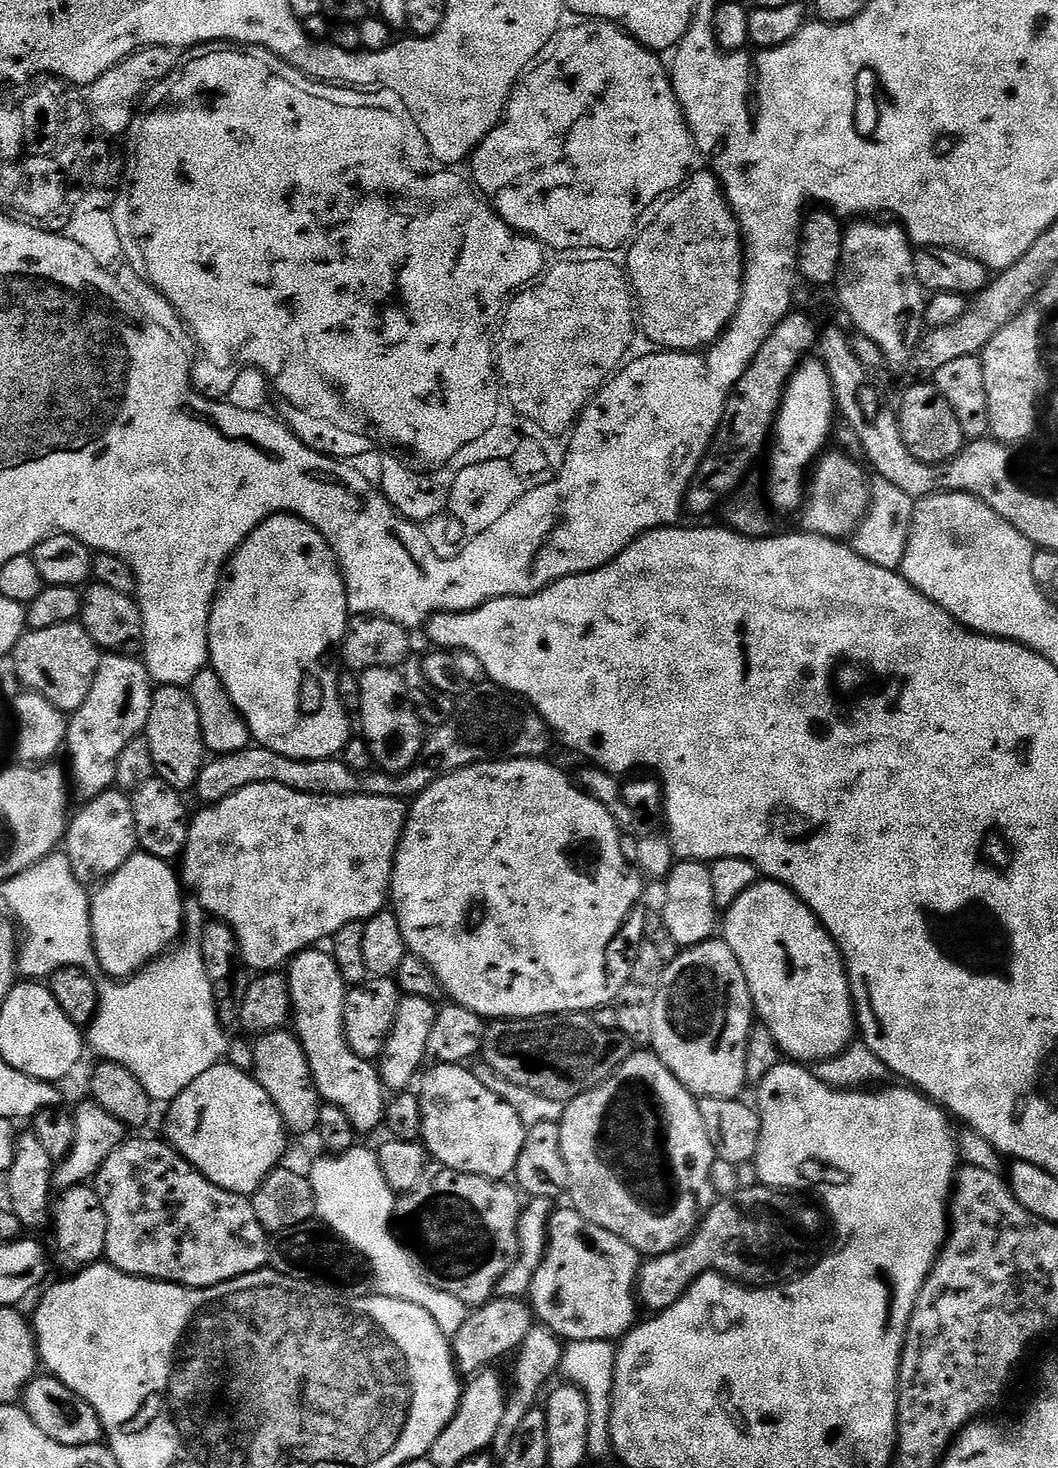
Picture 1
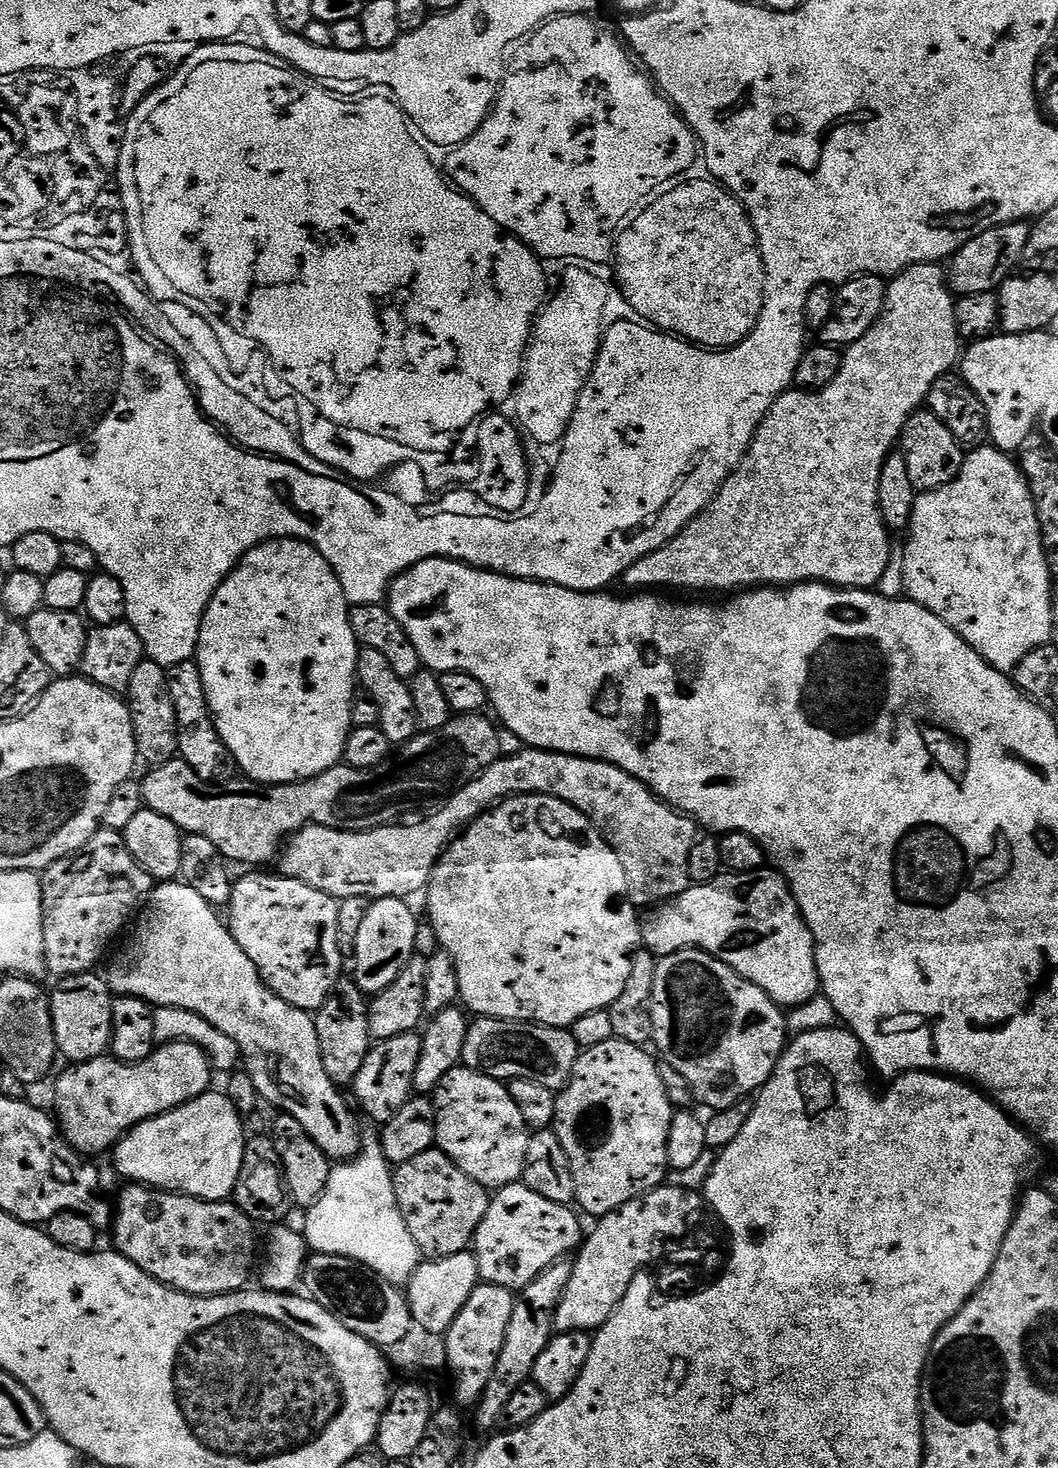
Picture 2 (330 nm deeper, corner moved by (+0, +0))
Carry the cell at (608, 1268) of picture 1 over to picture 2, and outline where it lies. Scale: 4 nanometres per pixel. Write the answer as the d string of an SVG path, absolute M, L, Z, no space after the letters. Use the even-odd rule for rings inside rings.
M522 1182L508 1184L499 1189L489 1199L486 1218L478 1222L476 1237L471 1243L474 1252L476 1248L476 1272L480 1275L479 1279L485 1284L519 1290L534 1282L534 1278L538 1278L559 1260L571 1257L586 1236L585 1229L580 1229L580 1220L571 1212L572 1210L567 1204L550 1202L550 1198L534 1194L534 1190L527 1188Z

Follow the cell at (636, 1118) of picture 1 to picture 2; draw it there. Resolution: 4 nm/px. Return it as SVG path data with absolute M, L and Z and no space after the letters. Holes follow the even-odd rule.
M615 1038L581 1051L572 1077L556 1098L554 1131L566 1158L576 1187L575 1203L581 1204L592 1218L618 1210L626 1202L661 1187L669 1175L668 1140L674 1125L674 1109L666 1098L657 1061L647 1056L639 1044Z

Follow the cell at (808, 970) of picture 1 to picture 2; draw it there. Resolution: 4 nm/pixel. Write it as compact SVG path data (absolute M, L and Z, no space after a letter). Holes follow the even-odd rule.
M771 867L759 868L757 872L725 871L723 874L715 876L708 884L692 884L682 894L678 894L672 900L665 900L664 903L655 905L649 912L652 913L648 917L646 915L643 917L640 939L643 947L647 948L657 958L681 952L684 948L698 948L702 952L708 952L712 956L718 957L724 964L729 964L738 975L746 978L754 986L758 986L772 1001L788 1010L795 1008L797 1004L814 998L821 991L820 975L816 965L816 939L812 936L812 931L808 929L808 923L804 921L804 915L800 912L792 888L782 873L773 870Z

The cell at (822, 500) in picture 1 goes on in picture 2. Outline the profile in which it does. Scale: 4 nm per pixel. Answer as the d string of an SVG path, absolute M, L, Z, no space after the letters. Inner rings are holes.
M939 263L935 264L911 264L909 268L905 268L903 272L899 273L887 285L887 292L885 294L884 309L881 310L881 314L876 322L870 326L870 330L863 334L862 338L858 338L853 344L849 344L848 347L843 349L842 355L844 361L840 367L840 373L838 378L834 378L834 382L830 382L830 386L821 388L819 390L789 390L782 393L780 397L774 402L774 406L767 414L764 415L764 420L758 427L756 427L756 433L752 439L751 444L748 445L748 452L740 460L738 467L734 468L732 472L724 477L724 485L716 492L716 497L710 500L705 508L694 516L692 520L684 525L684 529L681 532L677 532L676 536L672 540L666 542L666 546L662 546L658 550L654 550L654 554L646 554L642 558L638 558L638 562L634 562L634 566L630 566L622 574L622 584L625 584L625 589L628 590L668 590L664 588L685 588L688 592L724 592L720 594L736 594L741 590L751 590L761 586L791 586L793 584L803 584L805 582L819 582L821 584L831 584L838 588L867 588L869 590L875 589L879 585L882 574L886 574L886 566L890 562L890 554L894 547L893 537L888 531L888 527L884 525L884 519L880 513L880 507L878 506L878 478L882 478L882 466L886 462L888 455L897 447L901 434L904 432L906 422L914 415L915 412L921 411L922 405L927 401L930 394L930 386L934 386L934 382L938 378L949 375L957 367L958 361L962 356L962 341L960 338L960 331L956 325L956 300L954 299L954 293L951 288L948 287L948 278L945 269L941 267Z

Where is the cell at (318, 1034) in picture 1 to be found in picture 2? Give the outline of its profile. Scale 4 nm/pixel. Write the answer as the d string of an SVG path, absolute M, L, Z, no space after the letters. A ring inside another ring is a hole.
M252 870L249 876L244 876L235 881L232 886L232 897L226 906L226 912L232 917L227 917L226 923L232 930L232 936L238 942L238 946L242 946L242 950L246 950L246 958L250 958L250 962L254 962L254 966L258 970L258 974L266 981L269 988L278 994L278 998L282 998L286 1002L290 1002L290 1006L301 1008L303 1012L312 1014L321 1008L328 1000L329 996L335 991L337 984L341 980L344 971L344 956L340 953L340 908L336 897L327 896L322 890L314 890L314 886L304 884L300 880L292 880L288 876L273 874L267 876L267 871Z

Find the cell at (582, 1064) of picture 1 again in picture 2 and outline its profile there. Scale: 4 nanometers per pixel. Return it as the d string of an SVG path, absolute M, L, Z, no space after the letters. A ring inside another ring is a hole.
M481 1016L468 1025L462 1064L501 1082L529 1080L559 1090L572 1077L581 1051L569 1029L534 1024L527 1020L495 1020Z

